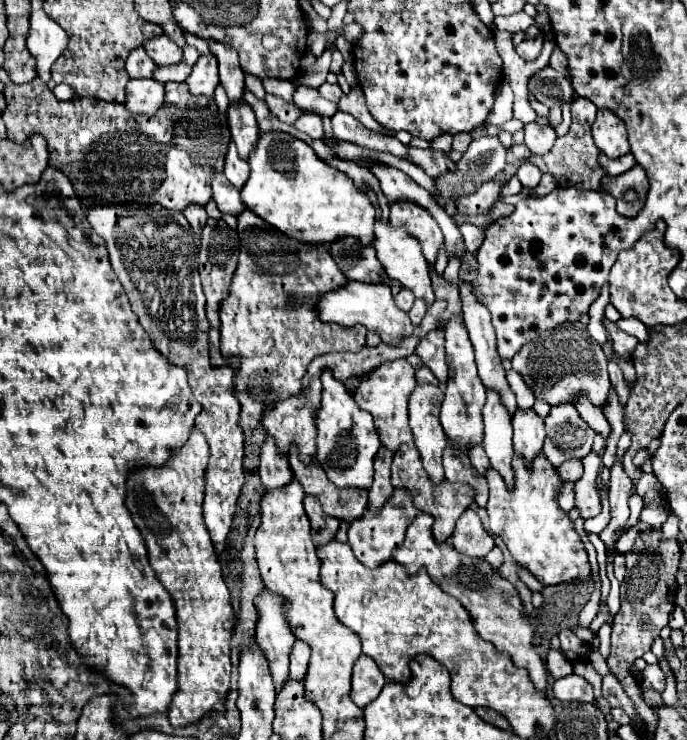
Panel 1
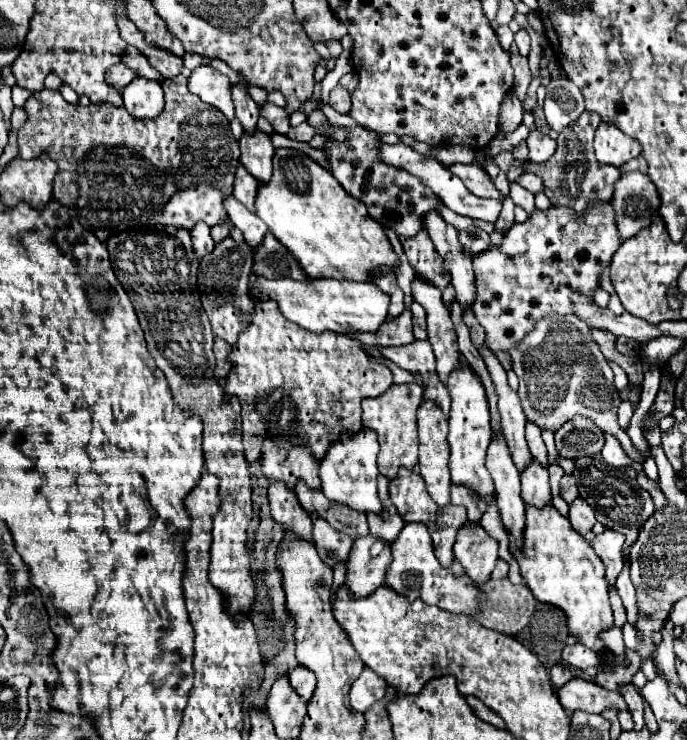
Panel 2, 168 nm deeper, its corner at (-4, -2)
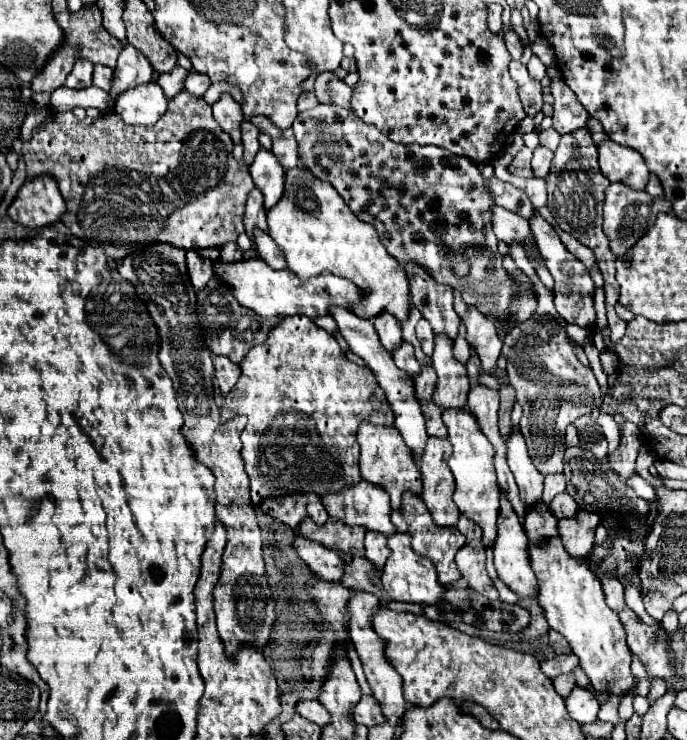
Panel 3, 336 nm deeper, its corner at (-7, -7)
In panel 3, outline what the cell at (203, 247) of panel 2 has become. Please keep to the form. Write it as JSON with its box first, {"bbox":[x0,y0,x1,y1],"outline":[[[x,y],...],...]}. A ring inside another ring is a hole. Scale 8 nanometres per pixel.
{"bbox":[186,248,214,290],"outline":[[[190,248],[186,252],[186,266],[188,266],[190,282],[194,284],[196,290],[204,288],[208,284],[208,280],[212,278],[212,272],[214,272],[212,266],[214,266],[214,262],[210,258],[204,258],[198,248]]]}

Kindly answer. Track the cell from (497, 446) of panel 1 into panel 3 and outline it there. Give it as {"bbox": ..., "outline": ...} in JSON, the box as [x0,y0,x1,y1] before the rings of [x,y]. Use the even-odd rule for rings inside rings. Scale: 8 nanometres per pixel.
{"bbox":[494,494,536,598],"outline":[[[506,494],[500,496],[500,516],[498,516],[498,536],[494,542],[494,564],[498,570],[498,576],[504,584],[508,584],[520,598],[524,598],[526,594],[536,596],[536,576],[534,570],[530,566],[530,558],[528,558],[528,536],[526,530],[518,518],[518,514],[514,512],[510,500],[506,498]]]}

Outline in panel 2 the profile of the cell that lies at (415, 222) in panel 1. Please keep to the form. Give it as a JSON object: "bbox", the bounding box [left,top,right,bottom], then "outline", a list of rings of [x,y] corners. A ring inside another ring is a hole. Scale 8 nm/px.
{"bbox":[401,229,449,291],"outline":[[[425,229],[419,231],[419,235],[413,239],[403,239],[401,245],[411,267],[415,269],[415,273],[419,273],[419,277],[427,277],[427,281],[431,281],[431,285],[439,285],[441,291],[449,285],[449,275],[443,269],[443,261],[437,255]]]}

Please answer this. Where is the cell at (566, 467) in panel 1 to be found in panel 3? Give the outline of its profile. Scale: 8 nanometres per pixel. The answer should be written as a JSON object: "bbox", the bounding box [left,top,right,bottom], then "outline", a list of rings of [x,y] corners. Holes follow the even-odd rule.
{"bbox":[550,492,578,520],"outline":[[[562,492],[550,502],[550,510],[558,520],[560,518],[572,518],[578,512],[578,504],[568,492]]]}

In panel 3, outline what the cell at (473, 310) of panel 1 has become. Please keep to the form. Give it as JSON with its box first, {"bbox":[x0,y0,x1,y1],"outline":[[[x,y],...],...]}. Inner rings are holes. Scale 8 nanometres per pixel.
{"bbox":[506,426,544,506],"outline":[[[514,426],[510,430],[510,434],[506,436],[506,448],[508,448],[508,466],[520,488],[520,498],[526,506],[530,506],[542,498],[544,476],[532,464],[526,442],[524,442],[520,430],[516,430]]]}

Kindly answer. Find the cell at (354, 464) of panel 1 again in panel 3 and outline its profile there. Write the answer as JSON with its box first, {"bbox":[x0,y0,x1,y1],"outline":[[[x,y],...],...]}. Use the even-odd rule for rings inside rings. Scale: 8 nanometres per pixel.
{"bbox":[322,480,396,536],"outline":[[[360,480],[344,486],[340,492],[330,492],[322,498],[330,516],[340,518],[346,524],[358,524],[368,530],[392,536],[396,532],[390,522],[390,500],[382,486]]]}

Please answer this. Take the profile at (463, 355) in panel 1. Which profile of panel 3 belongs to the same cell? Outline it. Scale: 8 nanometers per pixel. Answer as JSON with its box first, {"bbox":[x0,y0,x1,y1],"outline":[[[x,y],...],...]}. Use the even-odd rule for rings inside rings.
{"bbox":[444,408,500,546],"outline":[[[446,408],[444,424],[448,428],[448,440],[454,448],[448,460],[448,466],[456,478],[454,502],[464,516],[474,520],[484,530],[482,536],[484,546],[492,546],[496,538],[496,518],[498,518],[498,498],[500,498],[496,474],[494,474],[494,482],[490,482],[490,468],[494,468],[494,448],[488,442],[488,438],[482,434],[478,420],[468,408]]]}

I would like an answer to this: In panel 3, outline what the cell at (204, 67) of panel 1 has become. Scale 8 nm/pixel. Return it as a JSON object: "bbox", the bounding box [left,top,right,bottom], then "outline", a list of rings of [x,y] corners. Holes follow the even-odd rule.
{"bbox":[212,94,244,144],"outline":[[[222,94],[220,100],[212,104],[212,112],[218,124],[222,126],[222,130],[226,130],[232,136],[232,142],[238,144],[240,142],[240,122],[244,120],[240,104],[234,102],[230,94]]]}

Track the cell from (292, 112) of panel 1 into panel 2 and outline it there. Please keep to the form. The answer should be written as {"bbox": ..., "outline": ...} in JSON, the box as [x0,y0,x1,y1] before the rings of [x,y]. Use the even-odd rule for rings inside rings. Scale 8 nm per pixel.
{"bbox":[261,103,289,135],"outline":[[[265,103],[261,107],[261,115],[273,125],[273,131],[275,133],[285,135],[289,131],[289,117],[287,117],[287,113],[281,107],[277,107],[273,103]]]}

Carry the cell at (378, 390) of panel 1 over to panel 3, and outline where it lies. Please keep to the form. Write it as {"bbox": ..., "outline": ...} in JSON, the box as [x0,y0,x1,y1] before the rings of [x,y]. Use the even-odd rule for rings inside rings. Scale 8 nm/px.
{"bbox":[358,420,422,508],"outline":[[[368,420],[360,422],[358,428],[358,444],[360,444],[360,474],[372,484],[384,486],[390,496],[392,508],[400,506],[400,498],[404,490],[412,490],[416,494],[422,492],[422,478],[420,470],[410,456],[410,448],[404,444],[402,434],[392,426],[372,426]]]}

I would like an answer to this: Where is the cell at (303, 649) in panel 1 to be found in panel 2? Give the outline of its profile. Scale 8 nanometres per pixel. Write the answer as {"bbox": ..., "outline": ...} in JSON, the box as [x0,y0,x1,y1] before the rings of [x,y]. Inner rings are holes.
{"bbox":[289,667,315,701],"outline":[[[297,667],[295,671],[291,671],[289,679],[291,679],[291,687],[295,689],[295,693],[299,693],[299,697],[303,697],[305,701],[309,701],[313,697],[313,691],[315,691],[315,675],[309,669]]]}

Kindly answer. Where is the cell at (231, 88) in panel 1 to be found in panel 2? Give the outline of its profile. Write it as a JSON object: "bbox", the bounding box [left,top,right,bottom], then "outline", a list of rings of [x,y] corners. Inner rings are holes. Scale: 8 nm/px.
{"bbox":[233,85,259,133],"outline":[[[245,85],[233,87],[233,105],[235,105],[235,115],[241,121],[243,129],[247,133],[255,133],[257,129],[257,119],[259,119],[259,105],[249,97]]]}

